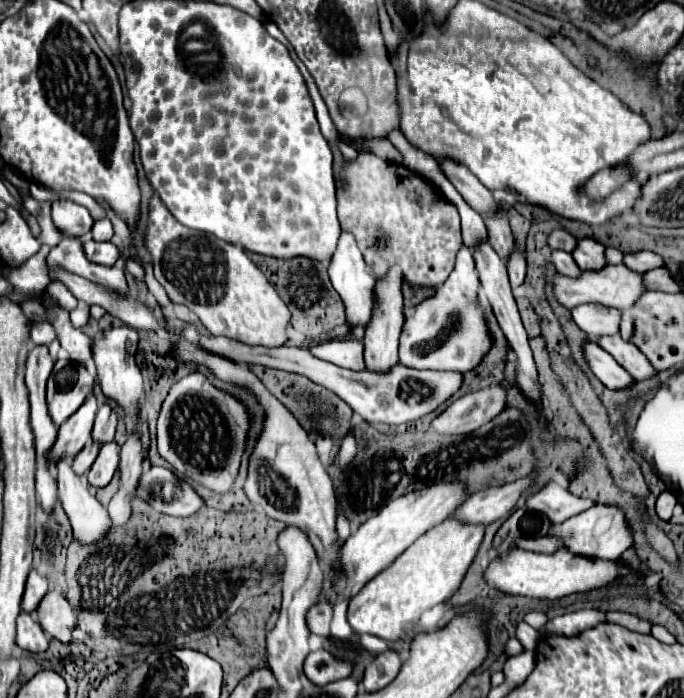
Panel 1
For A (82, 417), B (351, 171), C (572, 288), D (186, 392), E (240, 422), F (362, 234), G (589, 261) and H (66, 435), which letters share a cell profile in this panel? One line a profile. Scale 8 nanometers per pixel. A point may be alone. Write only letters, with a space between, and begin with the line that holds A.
A H
B F
C
D E
G

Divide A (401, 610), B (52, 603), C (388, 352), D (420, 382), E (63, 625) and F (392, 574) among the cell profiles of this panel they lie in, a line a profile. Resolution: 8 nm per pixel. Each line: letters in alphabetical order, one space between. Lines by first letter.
A F
B E
C
D

